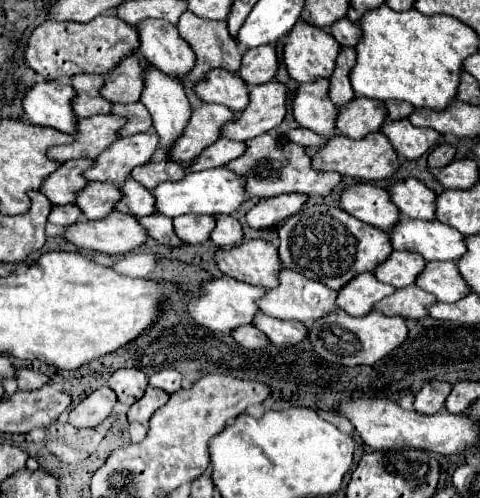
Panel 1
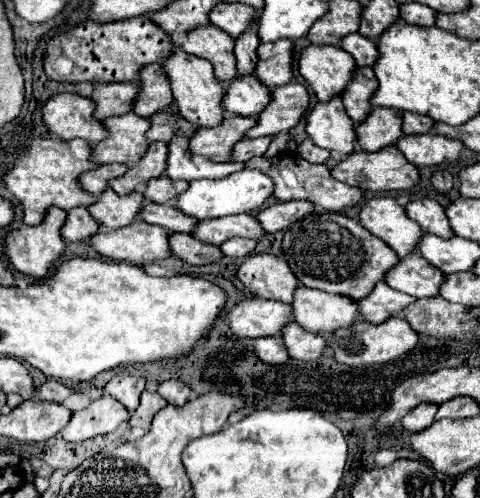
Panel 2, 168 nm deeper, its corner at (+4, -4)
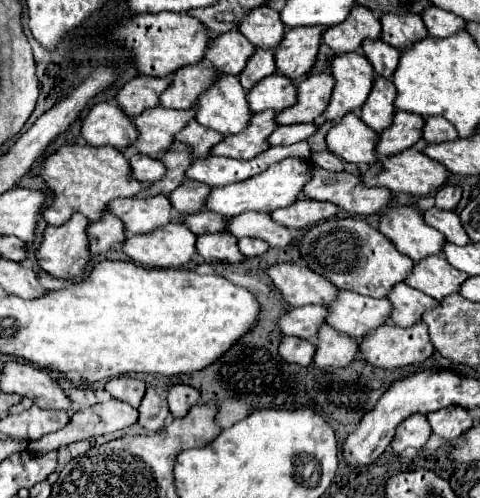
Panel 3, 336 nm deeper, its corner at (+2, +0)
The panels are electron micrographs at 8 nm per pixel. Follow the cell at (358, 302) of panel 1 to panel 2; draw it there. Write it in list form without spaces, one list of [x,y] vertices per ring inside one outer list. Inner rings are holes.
[[[380,281],[368,297],[360,299],[358,307],[360,307],[360,313],[366,321],[378,325],[390,317],[400,315],[414,301],[416,301],[416,297],[400,293],[400,291],[392,289],[388,283]]]

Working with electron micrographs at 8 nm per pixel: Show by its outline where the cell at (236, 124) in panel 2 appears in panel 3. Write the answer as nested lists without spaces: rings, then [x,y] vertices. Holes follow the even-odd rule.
[[[270,109],[262,111],[262,113],[254,113],[248,127],[242,133],[226,135],[218,145],[214,145],[210,149],[210,153],[222,155],[222,157],[232,157],[232,159],[256,157],[258,153],[268,149],[266,137],[278,127],[274,123],[274,115],[276,115],[276,111],[270,111]]]

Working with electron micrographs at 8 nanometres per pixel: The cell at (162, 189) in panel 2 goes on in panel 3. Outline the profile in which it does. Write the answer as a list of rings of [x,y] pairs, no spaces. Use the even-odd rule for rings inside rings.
[[[184,179],[182,185],[178,185],[178,189],[174,189],[168,199],[172,203],[172,207],[180,213],[194,213],[200,211],[206,195],[210,193],[210,187],[200,183],[200,181],[192,181],[192,179]]]

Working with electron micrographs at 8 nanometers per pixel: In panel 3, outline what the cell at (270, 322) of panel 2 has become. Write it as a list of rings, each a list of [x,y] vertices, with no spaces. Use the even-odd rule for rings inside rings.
[[[322,305],[288,307],[278,319],[278,327],[284,335],[296,335],[306,341],[314,341],[318,325],[324,323],[326,309]]]

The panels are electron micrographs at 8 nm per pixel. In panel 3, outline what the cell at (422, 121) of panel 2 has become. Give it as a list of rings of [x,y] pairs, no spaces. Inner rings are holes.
[[[426,117],[422,127],[422,137],[428,143],[440,143],[440,141],[452,141],[458,137],[454,125],[446,121],[444,117]]]

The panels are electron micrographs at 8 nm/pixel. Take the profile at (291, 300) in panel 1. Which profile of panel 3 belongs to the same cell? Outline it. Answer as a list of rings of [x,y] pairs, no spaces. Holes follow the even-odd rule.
[[[338,291],[332,303],[326,303],[326,323],[340,333],[360,339],[368,331],[386,323],[390,301],[358,295],[354,291]]]

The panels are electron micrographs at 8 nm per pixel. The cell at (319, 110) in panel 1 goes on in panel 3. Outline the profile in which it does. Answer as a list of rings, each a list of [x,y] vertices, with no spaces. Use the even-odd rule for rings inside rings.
[[[346,113],[346,117],[334,121],[332,129],[326,133],[328,151],[342,157],[348,163],[370,165],[378,161],[376,157],[378,133],[372,131],[356,113]]]

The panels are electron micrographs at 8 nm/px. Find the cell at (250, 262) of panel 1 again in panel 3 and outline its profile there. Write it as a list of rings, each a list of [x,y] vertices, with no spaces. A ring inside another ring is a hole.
[[[276,263],[270,265],[264,273],[270,283],[280,291],[284,301],[292,307],[308,303],[330,303],[338,293],[338,289],[330,285],[324,277],[314,275],[314,271],[306,269],[306,265],[300,263]]]

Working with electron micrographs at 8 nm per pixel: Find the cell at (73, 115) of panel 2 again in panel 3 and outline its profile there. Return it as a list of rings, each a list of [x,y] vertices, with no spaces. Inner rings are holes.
[[[102,101],[96,103],[82,119],[80,135],[90,145],[112,145],[122,151],[138,137],[138,131],[118,105]]]

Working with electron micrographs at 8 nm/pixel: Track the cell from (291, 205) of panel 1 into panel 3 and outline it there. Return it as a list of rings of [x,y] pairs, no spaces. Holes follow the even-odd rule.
[[[298,199],[288,207],[276,209],[270,213],[270,217],[284,225],[284,227],[294,227],[294,229],[302,229],[308,225],[316,225],[322,219],[334,217],[338,211],[338,207],[334,207],[332,203],[326,201],[314,201],[314,199]]]

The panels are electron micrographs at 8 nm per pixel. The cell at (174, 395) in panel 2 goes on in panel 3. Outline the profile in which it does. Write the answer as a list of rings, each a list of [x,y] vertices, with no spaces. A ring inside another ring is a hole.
[[[176,383],[168,389],[168,405],[170,405],[170,413],[174,417],[184,417],[188,413],[188,409],[198,401],[200,393],[192,387],[192,385],[184,385],[184,383]]]

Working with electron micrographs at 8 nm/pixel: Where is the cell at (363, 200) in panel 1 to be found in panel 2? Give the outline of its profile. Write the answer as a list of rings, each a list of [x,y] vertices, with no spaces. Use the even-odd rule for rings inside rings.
[[[392,197],[370,199],[360,211],[360,223],[390,245],[400,259],[414,253],[416,241],[424,235],[424,231],[404,213],[404,207]]]

